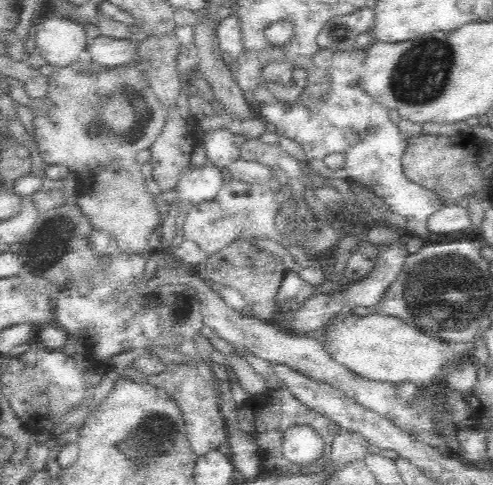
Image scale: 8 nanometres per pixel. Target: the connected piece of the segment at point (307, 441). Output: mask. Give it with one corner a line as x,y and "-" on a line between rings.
292,426
283,436
283,458
296,467
306,468
325,452
324,440
310,426

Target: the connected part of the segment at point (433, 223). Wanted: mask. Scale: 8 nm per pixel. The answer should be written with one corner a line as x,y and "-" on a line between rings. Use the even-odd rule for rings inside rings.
466,204
442,205
428,218
428,231
446,234
472,227

